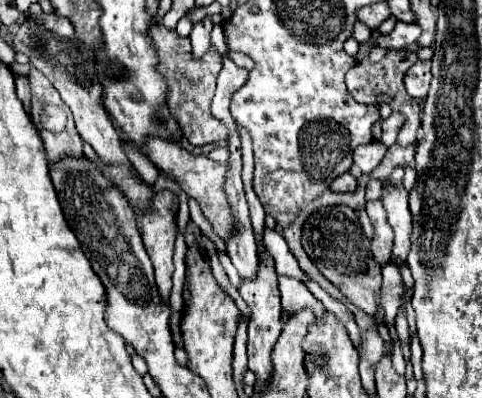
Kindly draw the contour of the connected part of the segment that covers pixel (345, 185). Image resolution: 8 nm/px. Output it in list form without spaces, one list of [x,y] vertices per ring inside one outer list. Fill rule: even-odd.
[[[345,172],[333,180],[331,190],[333,192],[351,192],[351,190],[355,190],[355,186],[357,186],[357,180],[349,172]]]

